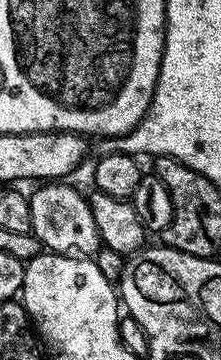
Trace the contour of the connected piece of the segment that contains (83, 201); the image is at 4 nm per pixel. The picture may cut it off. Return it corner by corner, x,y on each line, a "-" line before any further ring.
43,183
36,188
39,189
36,193
30,194
31,233
42,242
44,250
66,257
90,258
101,246
91,202
67,184
71,183

